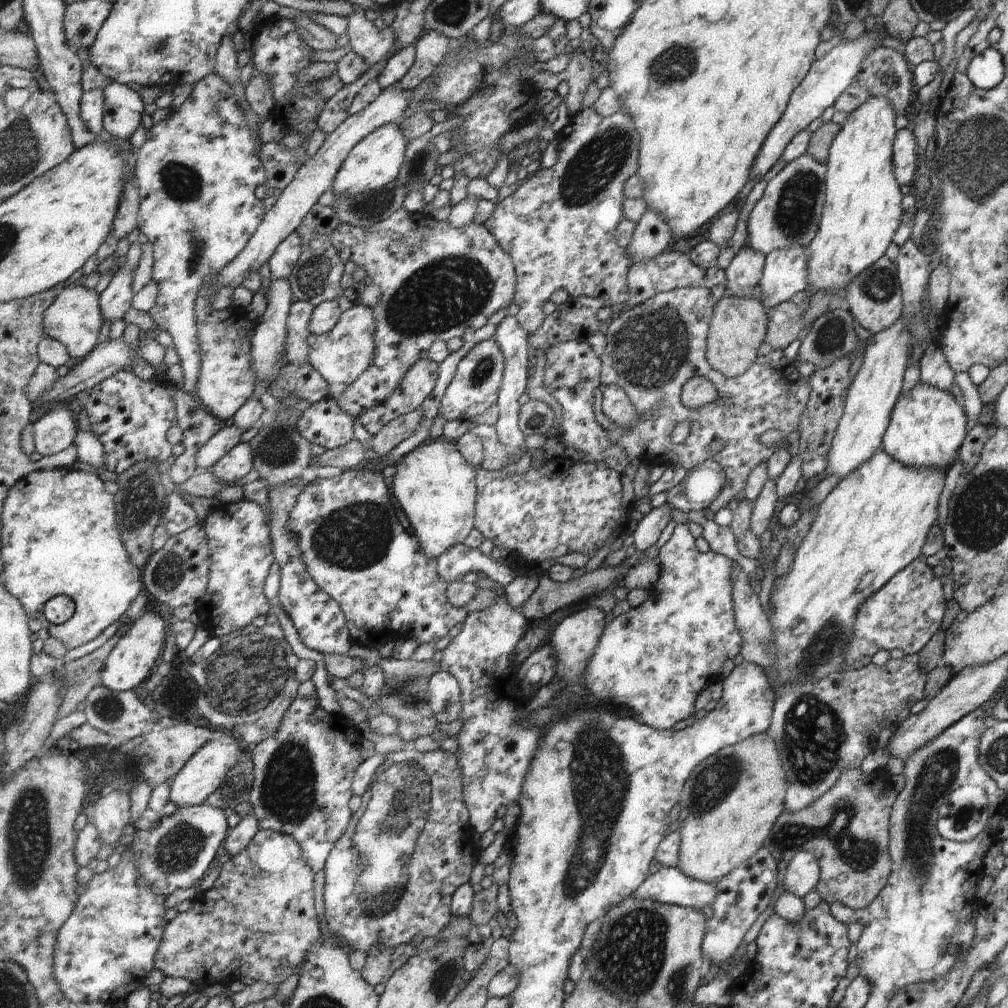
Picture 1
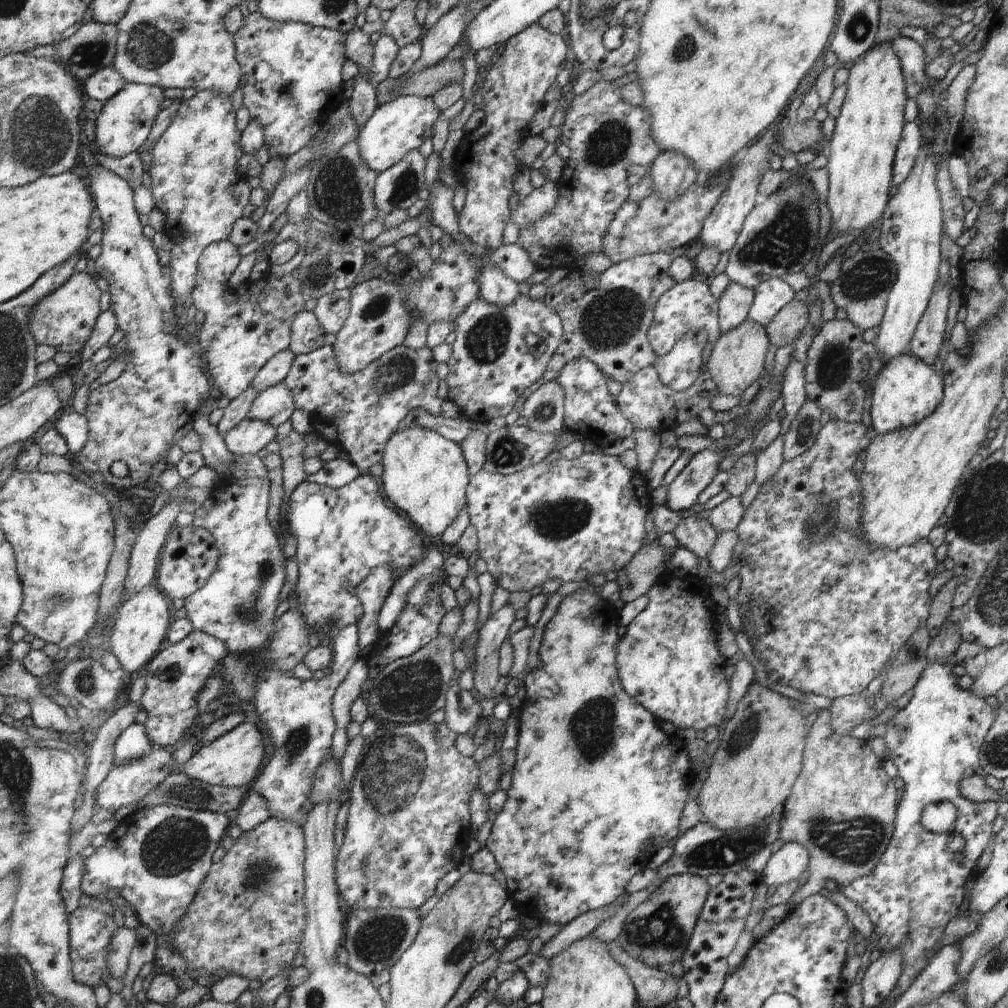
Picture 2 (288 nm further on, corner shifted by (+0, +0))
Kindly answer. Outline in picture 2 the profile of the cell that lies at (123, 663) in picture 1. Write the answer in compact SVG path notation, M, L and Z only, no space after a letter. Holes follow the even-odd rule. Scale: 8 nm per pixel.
M147 586L143 592L125 600L119 608L119 618L115 620L115 632L111 636L111 652L117 656L121 664L121 672L137 672L147 668L151 660L163 650L163 640L171 624L171 610L165 596L157 590L157 586Z

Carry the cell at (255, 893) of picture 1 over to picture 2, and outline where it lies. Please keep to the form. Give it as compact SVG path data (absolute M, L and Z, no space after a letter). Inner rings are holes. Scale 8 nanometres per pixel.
M271 818L253 832L243 832L241 838L235 840L225 858L211 868L205 884L201 884L201 892L197 892L197 898L189 908L189 914L179 924L181 930L175 934L175 944L189 962L189 972L197 984L213 988L233 974L261 980L265 984L293 968L291 964L297 950L303 946L305 930L309 928L305 864L305 830L293 820Z

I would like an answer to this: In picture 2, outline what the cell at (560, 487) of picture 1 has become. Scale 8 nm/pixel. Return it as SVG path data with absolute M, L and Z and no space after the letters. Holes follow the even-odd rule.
M595 448L593 452L583 452L579 458L575 460L557 460L557 462L541 462L533 468L527 468L523 472L511 474L511 476L503 476L503 474L493 474L489 470L481 470L477 476L471 476L471 484L469 484L469 512L471 512L471 526L477 528L479 532L479 556L487 562L487 572L495 576L497 584L511 592L519 592L519 590L533 590L535 586L541 586L549 580L563 580L563 584L571 584L571 582L585 582L591 574L607 574L609 570L623 570L633 558L635 554L643 548L645 544L645 528L643 528L643 518L645 514L651 510L651 498L647 498L647 482L641 474L633 474L633 470L627 470L627 466L621 462L621 458L615 456L603 456L599 454L599 450Z

